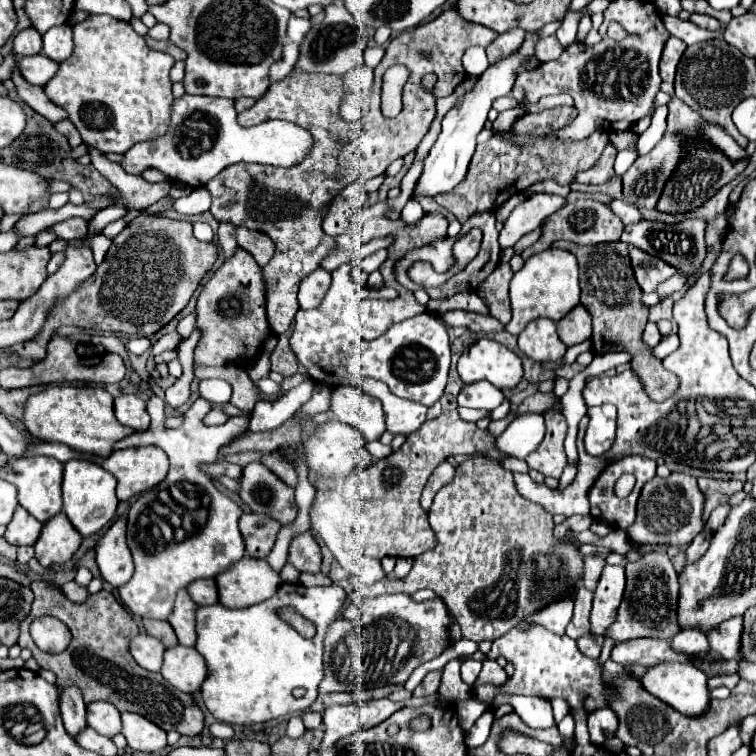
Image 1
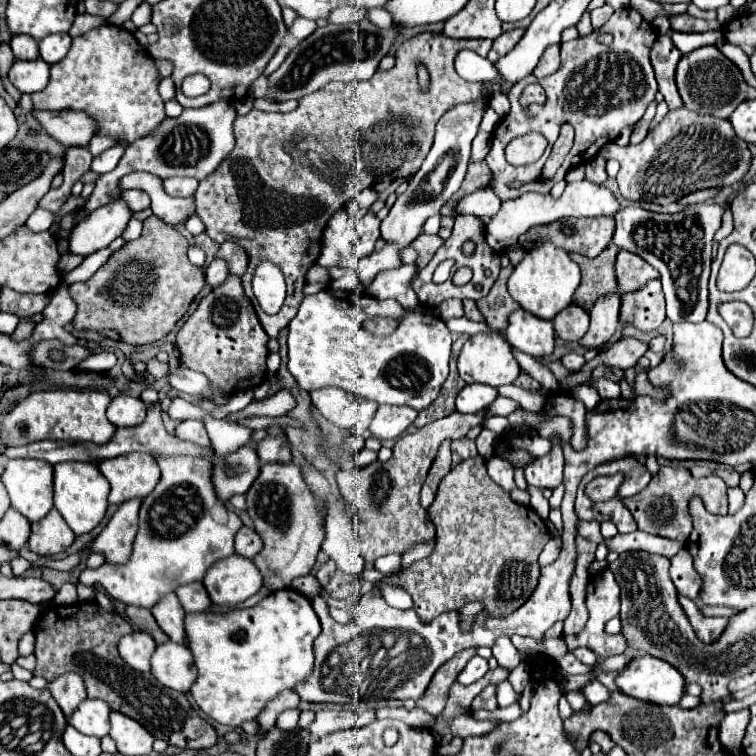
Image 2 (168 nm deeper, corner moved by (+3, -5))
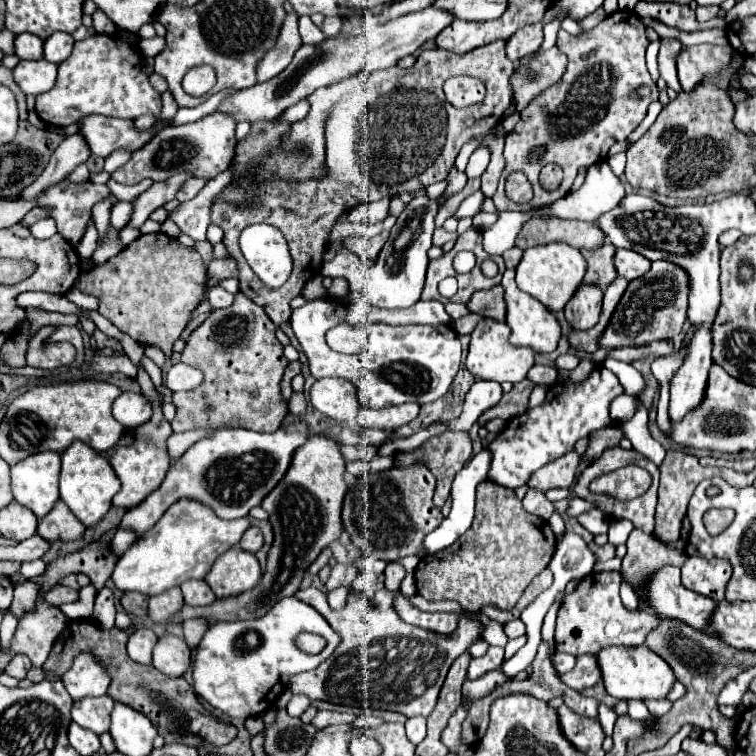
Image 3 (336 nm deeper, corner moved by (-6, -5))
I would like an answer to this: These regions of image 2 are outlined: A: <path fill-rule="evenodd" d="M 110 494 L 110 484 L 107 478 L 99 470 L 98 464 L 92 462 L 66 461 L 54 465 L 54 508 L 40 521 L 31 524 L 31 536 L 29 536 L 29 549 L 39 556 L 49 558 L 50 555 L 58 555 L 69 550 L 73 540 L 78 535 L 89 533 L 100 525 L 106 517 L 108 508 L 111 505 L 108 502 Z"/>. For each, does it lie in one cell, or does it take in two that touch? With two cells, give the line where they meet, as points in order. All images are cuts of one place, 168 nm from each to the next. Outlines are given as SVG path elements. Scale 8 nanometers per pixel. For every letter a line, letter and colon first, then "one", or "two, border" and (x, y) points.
A: two, border (54, 507), (64, 522), (75, 536)

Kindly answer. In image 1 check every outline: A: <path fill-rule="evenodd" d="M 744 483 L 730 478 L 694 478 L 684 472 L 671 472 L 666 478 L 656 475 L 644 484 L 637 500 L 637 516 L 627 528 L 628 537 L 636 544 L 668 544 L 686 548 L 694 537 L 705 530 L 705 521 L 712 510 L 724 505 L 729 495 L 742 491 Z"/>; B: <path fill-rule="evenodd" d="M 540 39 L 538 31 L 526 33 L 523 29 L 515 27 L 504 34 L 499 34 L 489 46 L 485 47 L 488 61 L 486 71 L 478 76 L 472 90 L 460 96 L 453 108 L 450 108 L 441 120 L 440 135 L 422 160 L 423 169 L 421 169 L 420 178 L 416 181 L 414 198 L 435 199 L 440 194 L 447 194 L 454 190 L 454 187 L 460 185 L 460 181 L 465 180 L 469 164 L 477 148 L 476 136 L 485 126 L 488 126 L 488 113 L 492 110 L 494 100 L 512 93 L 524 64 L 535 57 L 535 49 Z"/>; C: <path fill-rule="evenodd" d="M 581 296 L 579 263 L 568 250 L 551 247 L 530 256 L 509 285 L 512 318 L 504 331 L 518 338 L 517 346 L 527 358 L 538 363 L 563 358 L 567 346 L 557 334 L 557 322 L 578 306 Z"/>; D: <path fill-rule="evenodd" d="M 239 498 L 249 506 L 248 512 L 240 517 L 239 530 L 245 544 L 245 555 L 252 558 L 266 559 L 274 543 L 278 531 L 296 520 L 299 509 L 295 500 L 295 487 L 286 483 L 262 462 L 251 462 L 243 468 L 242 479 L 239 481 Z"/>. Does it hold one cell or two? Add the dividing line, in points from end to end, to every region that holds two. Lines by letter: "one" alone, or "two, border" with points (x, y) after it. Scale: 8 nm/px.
A: two, border (697, 479), (697, 486), (705, 496), (702, 514), (705, 520)
B: two, border (527, 33), (515, 51), (488, 64)
C: two, border (556, 322), (547, 317), (536, 317), (519, 332), (518, 336)
D: two, border (248, 512), (266, 513), (281, 526)

